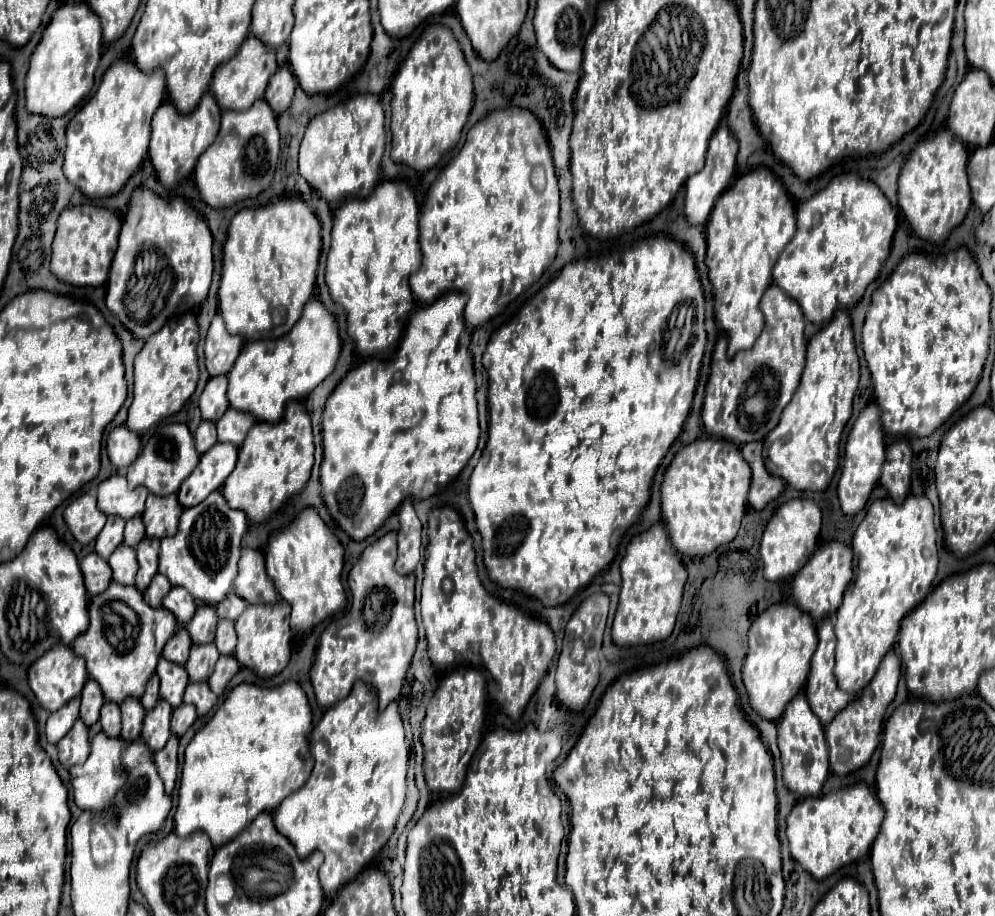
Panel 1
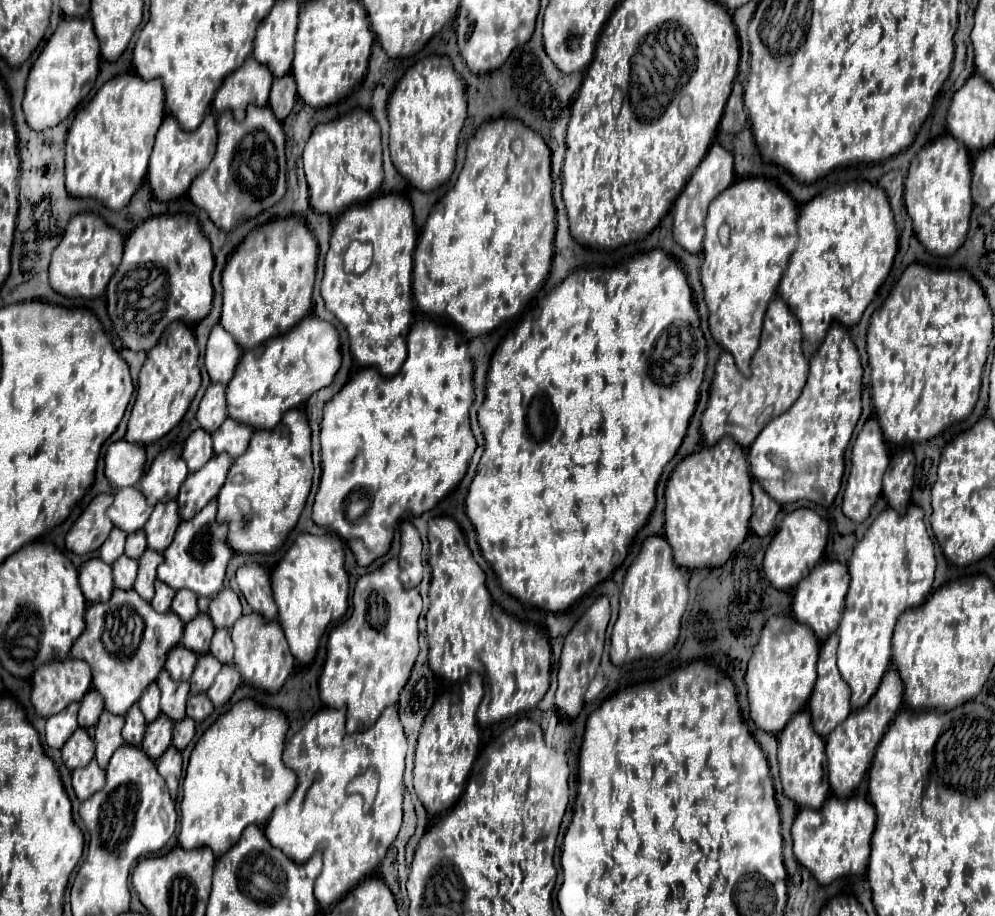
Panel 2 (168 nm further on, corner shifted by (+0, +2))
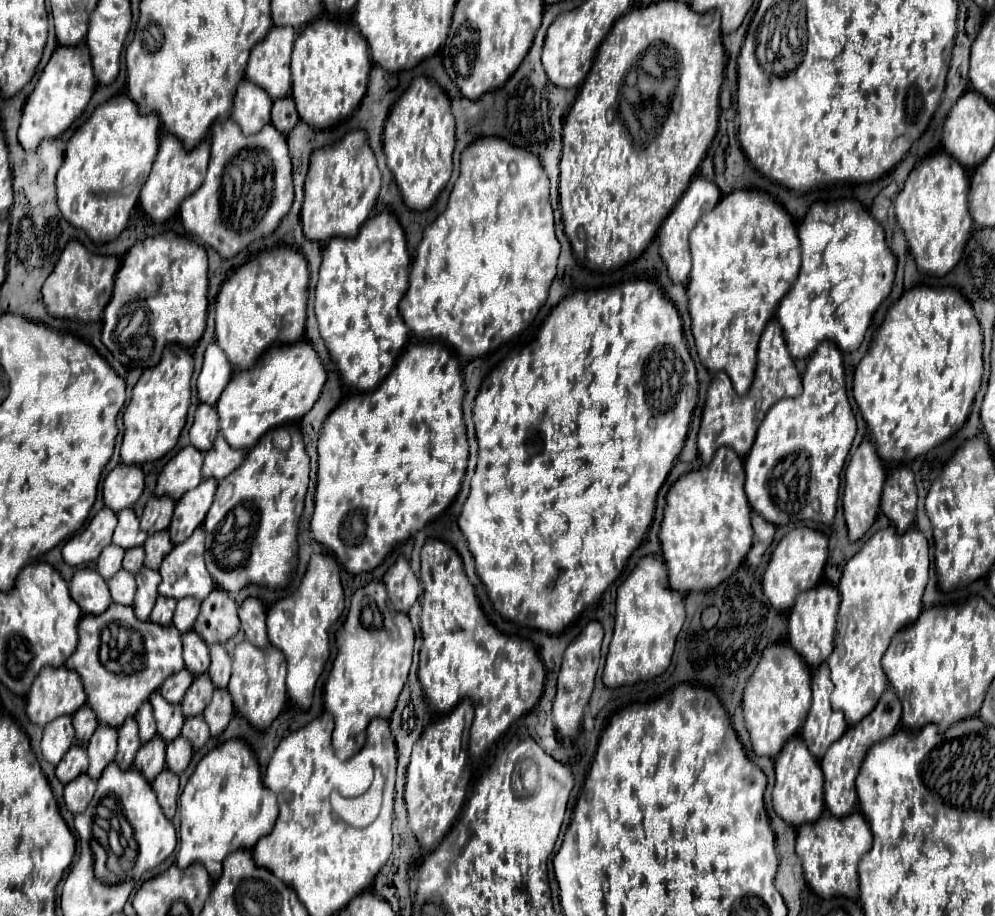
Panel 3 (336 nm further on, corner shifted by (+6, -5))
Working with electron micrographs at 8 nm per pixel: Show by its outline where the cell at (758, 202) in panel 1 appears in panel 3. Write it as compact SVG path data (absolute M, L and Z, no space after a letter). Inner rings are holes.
M736 189L734 193L722 197L720 203L694 227L690 233L690 253L692 269L686 291L698 357L710 373L726 373L734 391L742 395L754 381L760 335L800 271L800 243L794 221L768 193L756 189Z

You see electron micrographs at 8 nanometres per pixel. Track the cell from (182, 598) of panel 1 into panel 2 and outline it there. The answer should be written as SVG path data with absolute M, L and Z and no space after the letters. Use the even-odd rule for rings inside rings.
M178 590L172 602L172 610L184 620L190 622L196 614L198 614L198 606L196 606L196 594L192 594L190 590Z

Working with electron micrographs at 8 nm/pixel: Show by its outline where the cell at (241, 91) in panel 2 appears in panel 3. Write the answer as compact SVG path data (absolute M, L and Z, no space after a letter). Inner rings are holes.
M244 79L242 85L238 85L230 119L242 127L242 133L254 135L264 125L270 123L270 109L272 109L272 101L270 97L266 97L262 87Z

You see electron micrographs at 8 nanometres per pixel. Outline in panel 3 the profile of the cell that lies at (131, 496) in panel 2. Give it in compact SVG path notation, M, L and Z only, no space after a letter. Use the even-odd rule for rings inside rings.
M122 509L118 513L118 525L112 537L112 543L122 547L122 549L132 549L140 547L146 541L146 533L140 529L138 517L134 515L132 509Z

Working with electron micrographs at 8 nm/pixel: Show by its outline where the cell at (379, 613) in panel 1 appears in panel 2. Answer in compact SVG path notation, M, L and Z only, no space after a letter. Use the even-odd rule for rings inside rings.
M398 558L358 578L350 616L328 634L326 662L318 680L320 700L326 706L342 708L346 704L348 732L370 728L386 706L398 702L398 694L408 682L418 656L420 610L422 598L418 588L406 590L398 578Z

